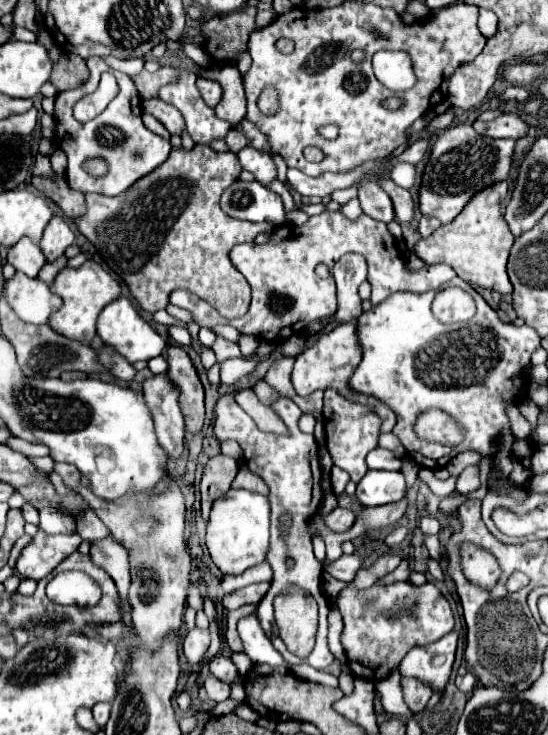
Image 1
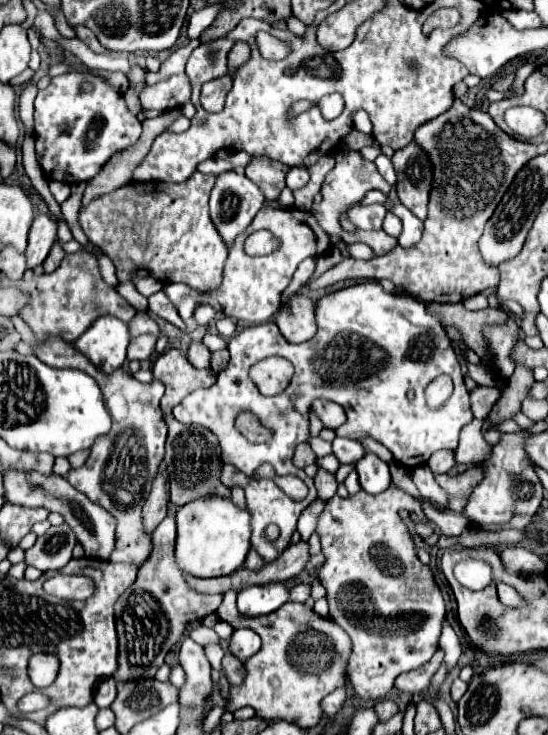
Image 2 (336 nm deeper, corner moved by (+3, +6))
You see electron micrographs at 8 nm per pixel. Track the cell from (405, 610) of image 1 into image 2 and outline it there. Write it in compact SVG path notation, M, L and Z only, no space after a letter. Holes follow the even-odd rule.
M391 482L385 492L375 496L365 492L349 498L333 496L325 502L325 510L317 526L325 554L325 564L319 570L319 582L327 588L329 618L337 622L353 642L347 662L347 676L353 684L353 690L363 700L383 698L393 688L393 682L399 674L425 664L437 650L437 640L445 620L445 602L441 590L435 584L431 570L419 562L411 534L399 516L401 510L411 510L411 506L421 504Z

